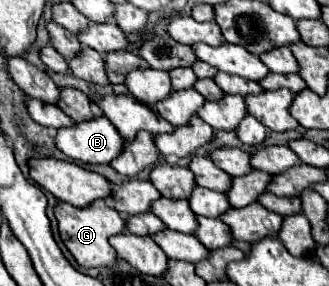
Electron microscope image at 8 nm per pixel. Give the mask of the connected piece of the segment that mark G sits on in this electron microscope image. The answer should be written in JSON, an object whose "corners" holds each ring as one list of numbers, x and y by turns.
{"corners":[[97,200,97,204,91,204,89,208,81,210,67,202,59,202,55,206,55,218,59,222,59,234,63,244,73,254,73,258,81,268,101,268,101,266,111,268,113,264,117,264,117,254,115,248,109,244,109,236,121,234,125,230,125,220,115,208,107,206,105,200]]}

